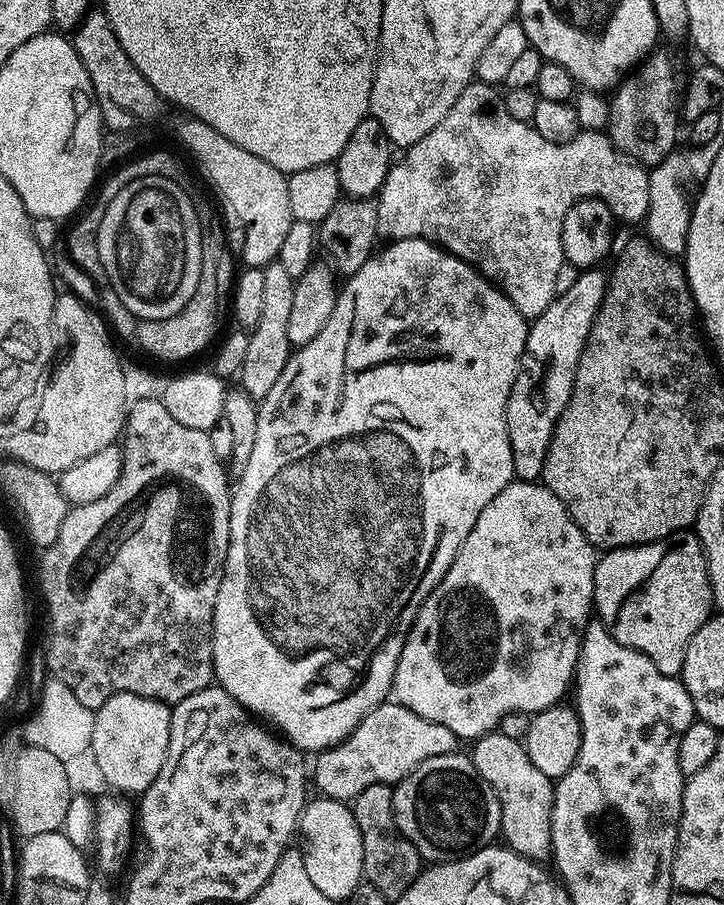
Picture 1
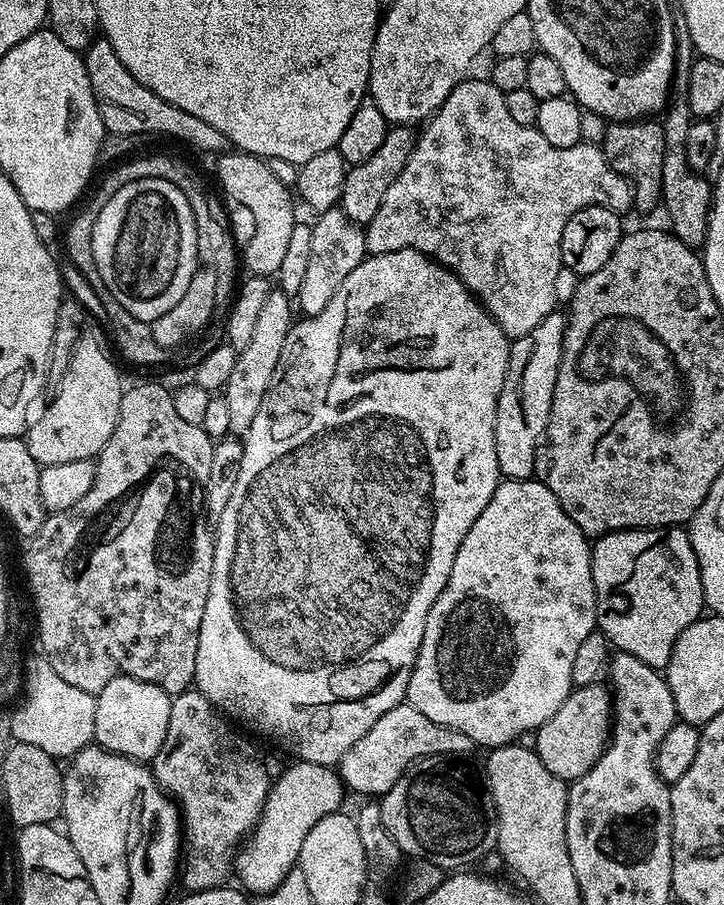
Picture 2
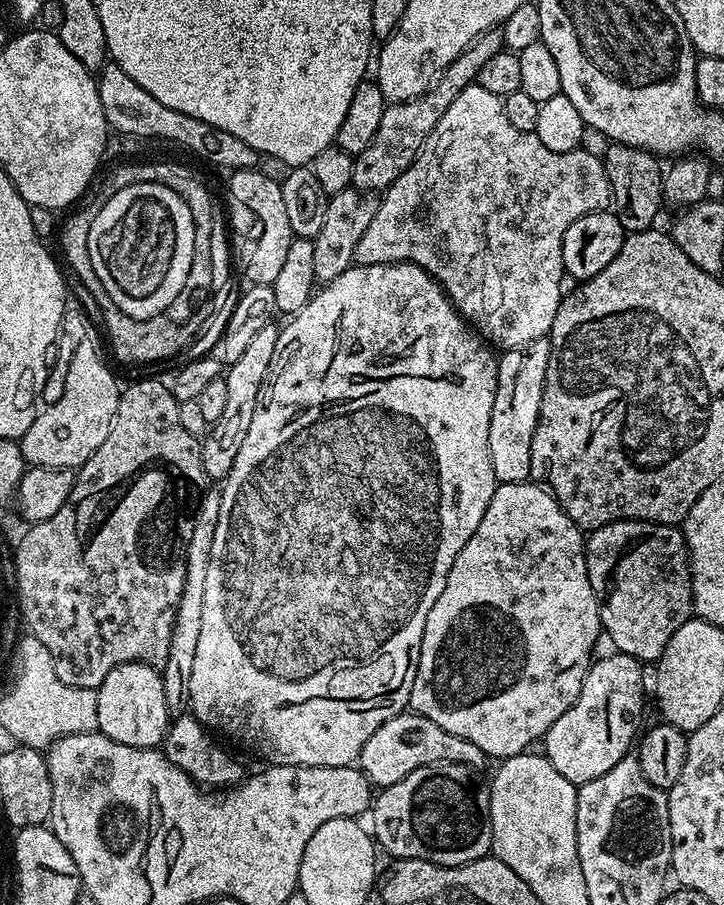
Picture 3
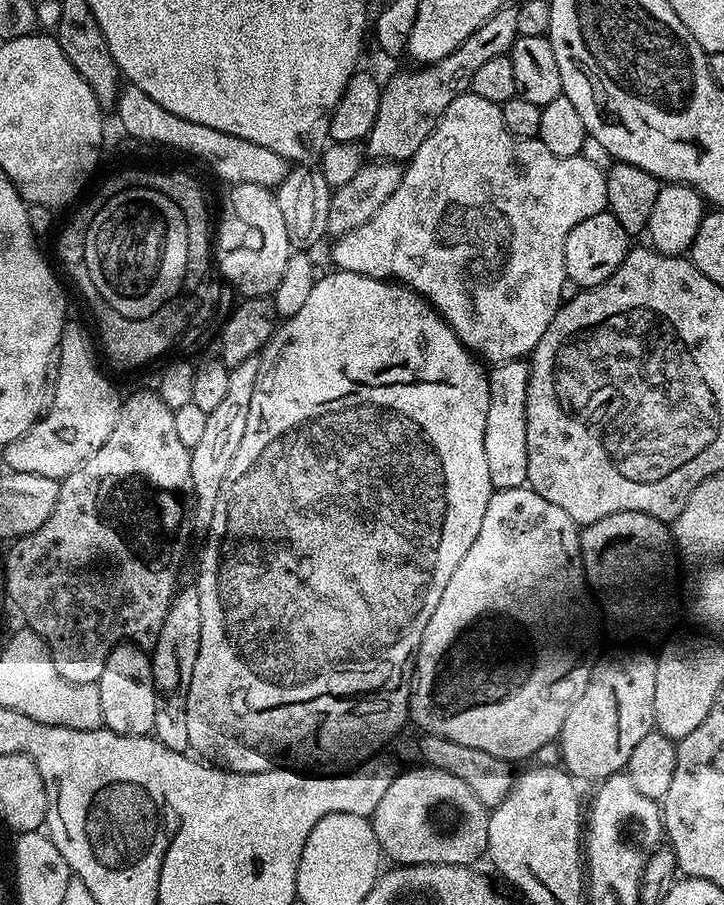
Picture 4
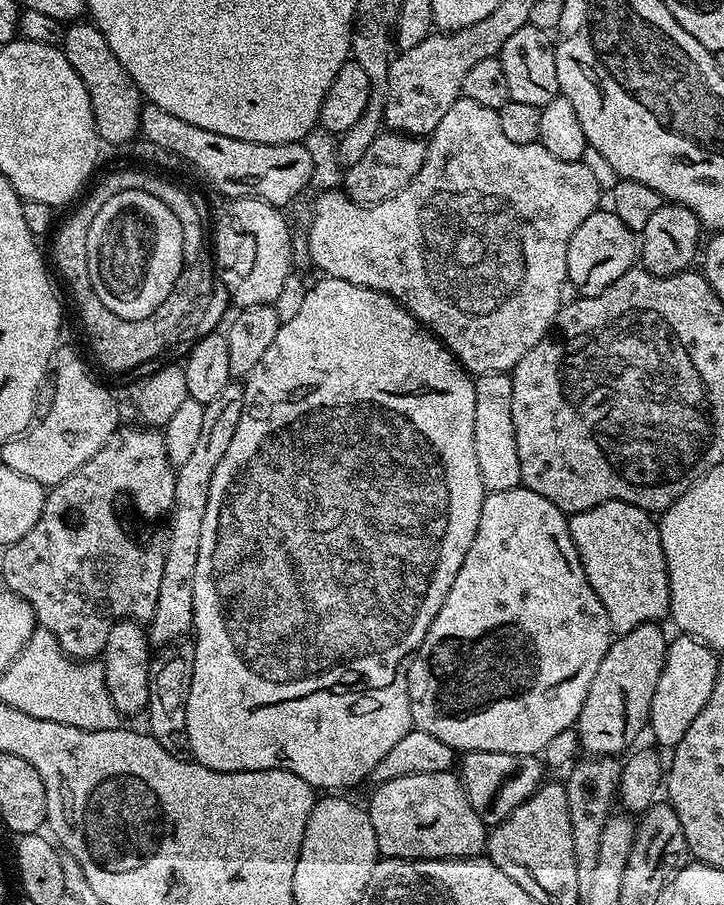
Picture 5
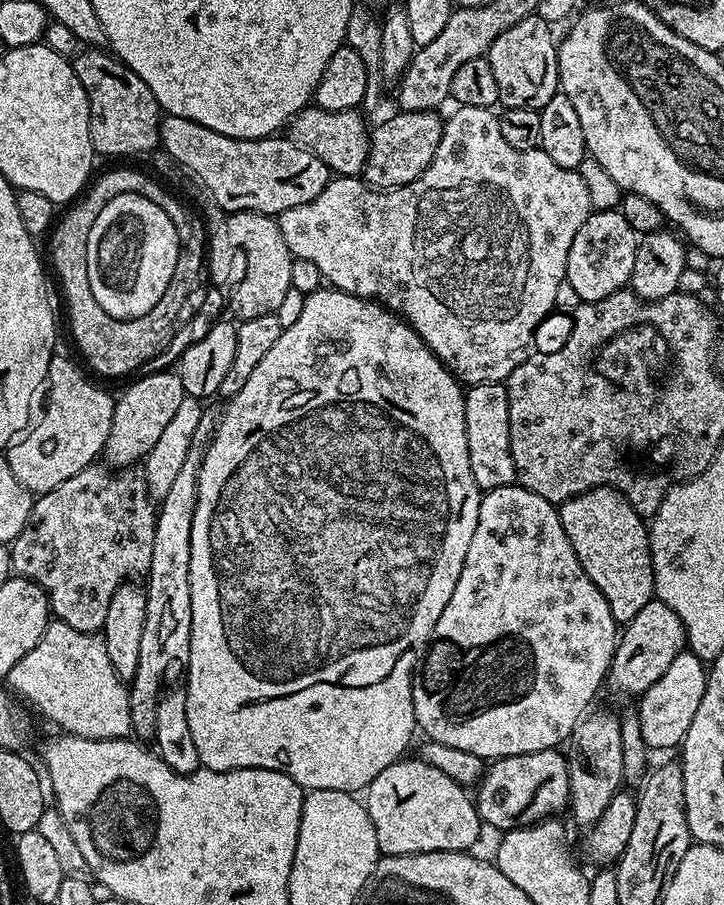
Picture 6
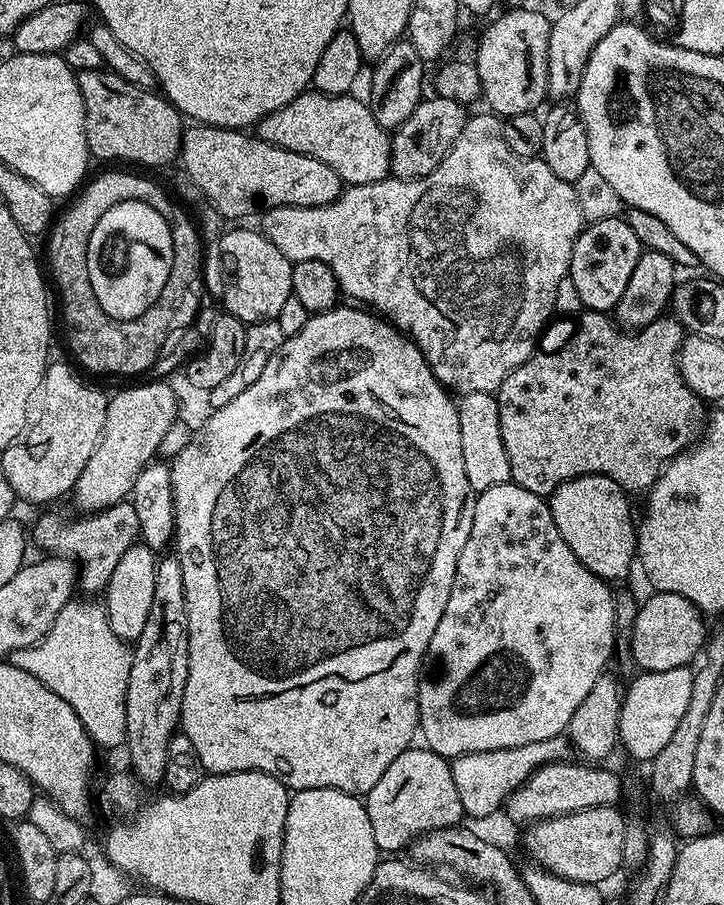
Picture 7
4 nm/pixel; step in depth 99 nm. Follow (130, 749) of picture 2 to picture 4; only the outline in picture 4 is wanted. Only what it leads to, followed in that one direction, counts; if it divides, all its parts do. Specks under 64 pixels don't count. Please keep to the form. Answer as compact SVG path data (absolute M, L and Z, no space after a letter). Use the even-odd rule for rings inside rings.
M117 644L102 666L98 681L102 698L102 718L104 727L123 736L146 736L154 726L154 678L152 677L152 657L136 644Z

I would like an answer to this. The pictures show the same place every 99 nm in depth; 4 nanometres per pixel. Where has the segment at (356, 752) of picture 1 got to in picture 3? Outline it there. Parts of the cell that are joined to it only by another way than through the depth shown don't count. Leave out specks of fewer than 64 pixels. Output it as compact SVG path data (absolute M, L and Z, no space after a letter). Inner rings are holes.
M405 710L394 718L382 722L382 726L378 726L378 730L374 730L370 738L366 738L366 746L362 746L360 751L358 767L367 776L369 785L383 790L422 766L465 764L467 768L480 770L484 763L486 763L484 752L478 750L474 742L466 742L466 738L458 738L458 734L442 730L442 726L430 722L430 718Z

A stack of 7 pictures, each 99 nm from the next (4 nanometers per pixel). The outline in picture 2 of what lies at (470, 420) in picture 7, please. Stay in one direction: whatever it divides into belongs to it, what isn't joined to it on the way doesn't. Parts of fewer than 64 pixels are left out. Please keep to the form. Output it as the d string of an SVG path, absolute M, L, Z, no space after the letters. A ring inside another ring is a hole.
M554 310L530 334L522 334L511 341L508 354L508 369L506 378L502 382L502 394L498 394L498 410L496 411L496 425L494 438L498 450L498 466L500 475L506 480L531 480L536 474L536 449L540 447L544 431L550 418L550 406L554 398L554 384L558 382L558 366L562 362L562 346L564 345L564 331L568 328L568 321L563 311Z

